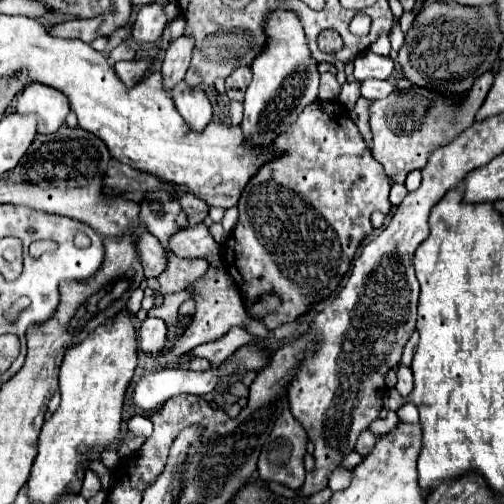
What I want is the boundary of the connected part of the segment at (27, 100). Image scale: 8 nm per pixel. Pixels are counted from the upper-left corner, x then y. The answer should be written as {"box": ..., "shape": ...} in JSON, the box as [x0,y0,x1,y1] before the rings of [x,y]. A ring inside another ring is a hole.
{"box":[15,83,71,135],"shape":[[[31,83],[23,93],[19,93],[15,111],[19,115],[35,115],[37,135],[51,135],[65,123],[65,117],[71,109],[67,97],[63,97],[53,87]]]}

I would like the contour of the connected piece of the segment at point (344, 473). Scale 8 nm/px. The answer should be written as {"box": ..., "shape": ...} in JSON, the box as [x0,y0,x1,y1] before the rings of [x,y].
{"box":[329,467,351,491],"shape":[[[337,467],[331,477],[329,477],[329,489],[331,491],[339,491],[343,489],[351,479],[351,469],[343,469],[343,467]]]}

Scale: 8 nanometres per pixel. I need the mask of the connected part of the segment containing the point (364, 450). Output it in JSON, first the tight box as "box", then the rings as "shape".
{"box":[355,429,383,457],"shape":[[[365,429],[365,431],[359,435],[357,443],[355,443],[355,451],[357,451],[361,457],[365,457],[365,455],[375,447],[375,443],[377,443],[379,437],[383,437],[383,435],[375,435],[371,429]]]}

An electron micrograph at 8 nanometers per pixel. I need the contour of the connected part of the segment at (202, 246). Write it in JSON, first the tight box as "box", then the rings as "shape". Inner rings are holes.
{"box":[169,223,223,267],"shape":[[[203,223],[175,233],[169,239],[169,247],[177,257],[205,259],[211,267],[221,267],[223,263],[219,243],[215,243],[215,239],[211,237],[209,229]]]}

